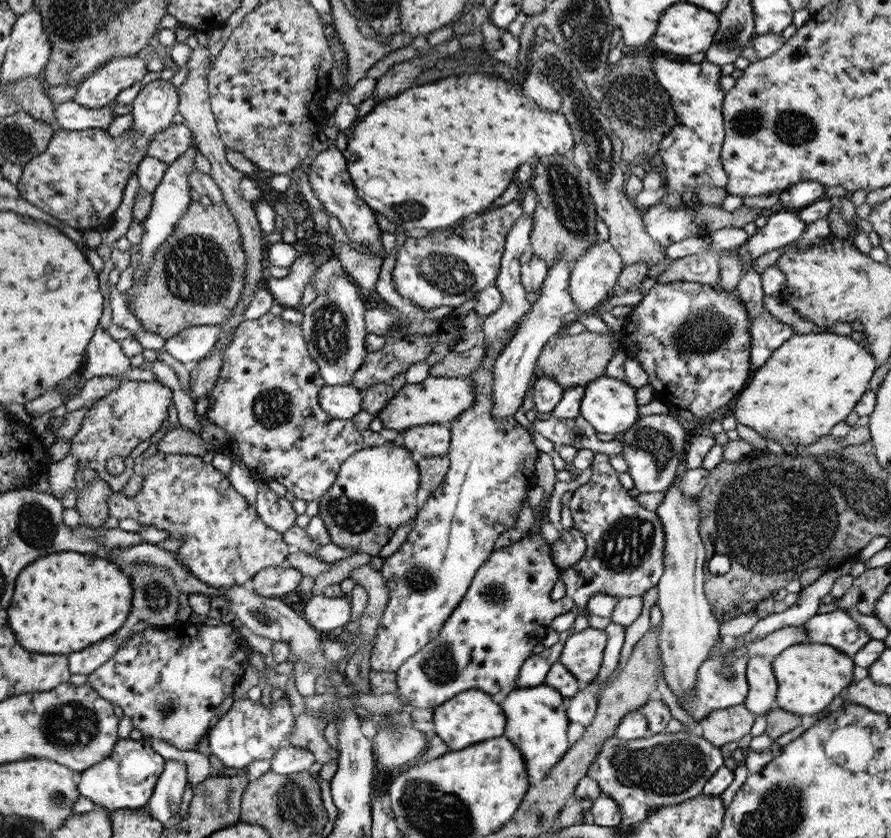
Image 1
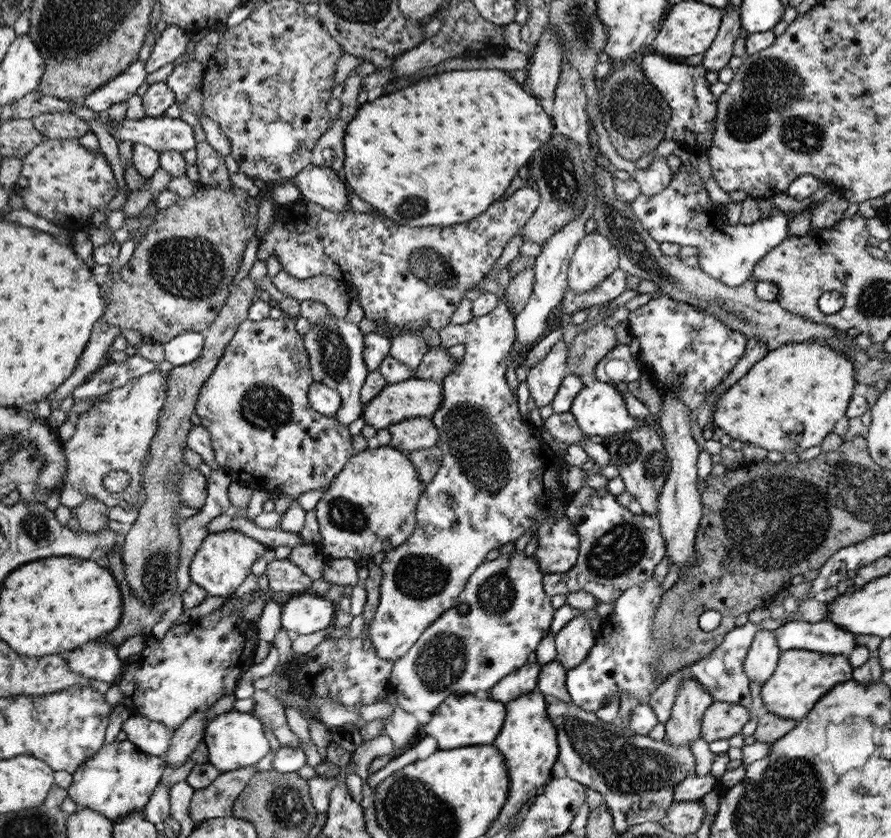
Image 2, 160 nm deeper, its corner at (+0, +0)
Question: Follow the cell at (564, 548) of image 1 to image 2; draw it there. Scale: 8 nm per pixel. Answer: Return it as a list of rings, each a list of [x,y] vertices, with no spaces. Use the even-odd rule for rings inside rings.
[[[507,267],[500,271],[500,274],[496,279],[500,284],[500,288],[496,295],[499,298],[498,307],[494,308],[492,312],[485,316],[472,318],[465,324],[447,324],[439,330],[439,335],[441,336],[441,342],[443,345],[446,346],[463,343],[465,346],[465,357],[464,360],[462,360],[462,362],[441,381],[441,384],[444,384],[444,404],[442,404],[442,407],[440,407],[439,410],[435,412],[434,416],[430,418],[439,429],[440,442],[438,443],[438,447],[442,450],[443,457],[439,471],[436,472],[435,478],[427,484],[426,491],[423,492],[423,496],[420,499],[419,507],[416,508],[416,520],[419,521],[419,526],[416,527],[414,534],[411,535],[411,538],[408,539],[406,543],[402,544],[400,547],[393,548],[385,554],[384,560],[380,566],[383,572],[380,602],[377,606],[376,614],[368,619],[369,623],[367,624],[367,633],[369,639],[372,641],[372,645],[375,646],[375,652],[379,657],[382,657],[383,660],[386,661],[392,660],[392,662],[394,662],[398,659],[402,659],[403,656],[407,655],[411,648],[418,642],[419,636],[422,635],[442,613],[454,608],[458,604],[459,594],[462,592],[464,585],[468,582],[470,575],[482,566],[484,562],[487,562],[485,556],[490,552],[490,550],[499,548],[503,544],[508,544],[508,542],[516,541],[517,538],[524,536],[524,534],[526,534],[526,532],[531,528],[533,528],[534,531],[533,538],[536,538],[538,541],[538,546],[536,548],[537,551],[533,556],[538,560],[539,568],[542,568],[545,576],[546,574],[558,574],[570,570],[570,568],[575,566],[579,558],[581,539],[578,529],[575,528],[575,523],[566,516],[566,510],[571,495],[566,493],[564,483],[560,480],[560,475],[562,474],[562,470],[567,466],[567,462],[560,455],[555,453],[542,438],[542,428],[532,426],[530,422],[524,420],[519,409],[519,397],[510,389],[508,380],[506,379],[505,370],[510,359],[510,351],[516,340],[516,315],[510,311],[510,307],[508,307],[508,303],[506,303],[505,290],[507,284],[512,280],[512,276],[509,273],[509,270],[507,270]],[[558,500],[560,500],[560,504],[562,504],[564,513],[561,513],[558,517],[554,518],[548,515],[548,513],[545,513],[545,507],[546,504],[550,504],[550,502],[553,501],[558,502]]]

